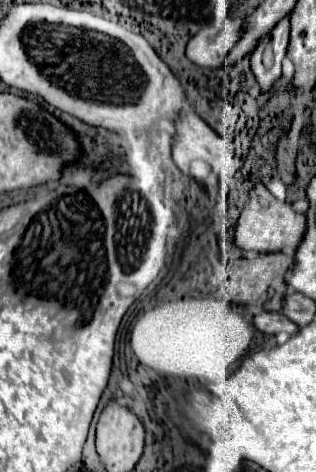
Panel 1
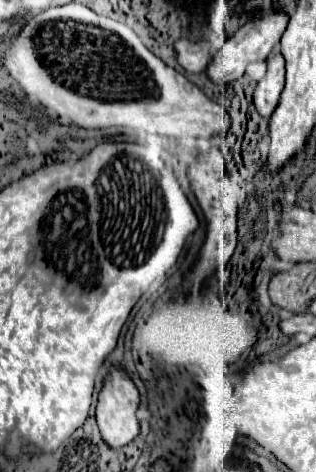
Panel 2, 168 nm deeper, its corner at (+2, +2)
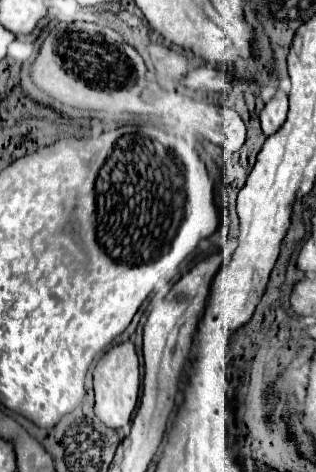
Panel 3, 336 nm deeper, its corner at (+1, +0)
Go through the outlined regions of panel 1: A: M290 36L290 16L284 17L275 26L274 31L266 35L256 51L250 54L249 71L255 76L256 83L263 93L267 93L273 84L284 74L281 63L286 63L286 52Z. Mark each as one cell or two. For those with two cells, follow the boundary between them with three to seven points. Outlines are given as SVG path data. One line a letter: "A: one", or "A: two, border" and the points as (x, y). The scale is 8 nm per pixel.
A: one

